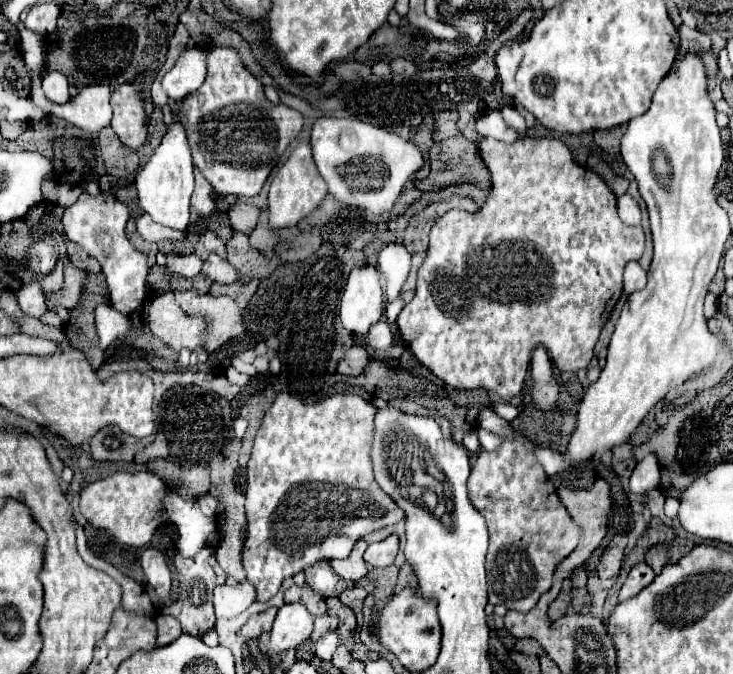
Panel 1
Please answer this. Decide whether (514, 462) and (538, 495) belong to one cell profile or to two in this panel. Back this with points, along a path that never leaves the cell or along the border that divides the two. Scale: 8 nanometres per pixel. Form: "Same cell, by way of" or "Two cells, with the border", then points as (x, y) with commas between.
Same cell, by way of (531, 477)

